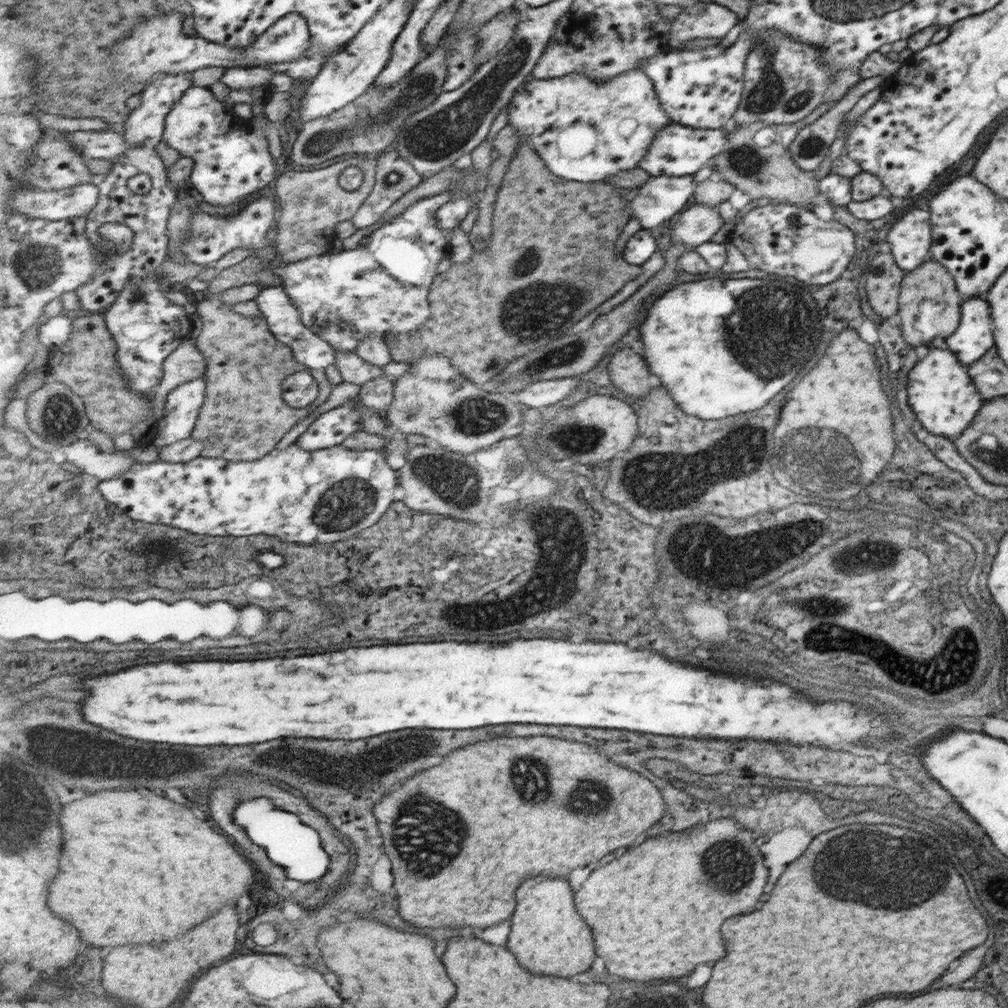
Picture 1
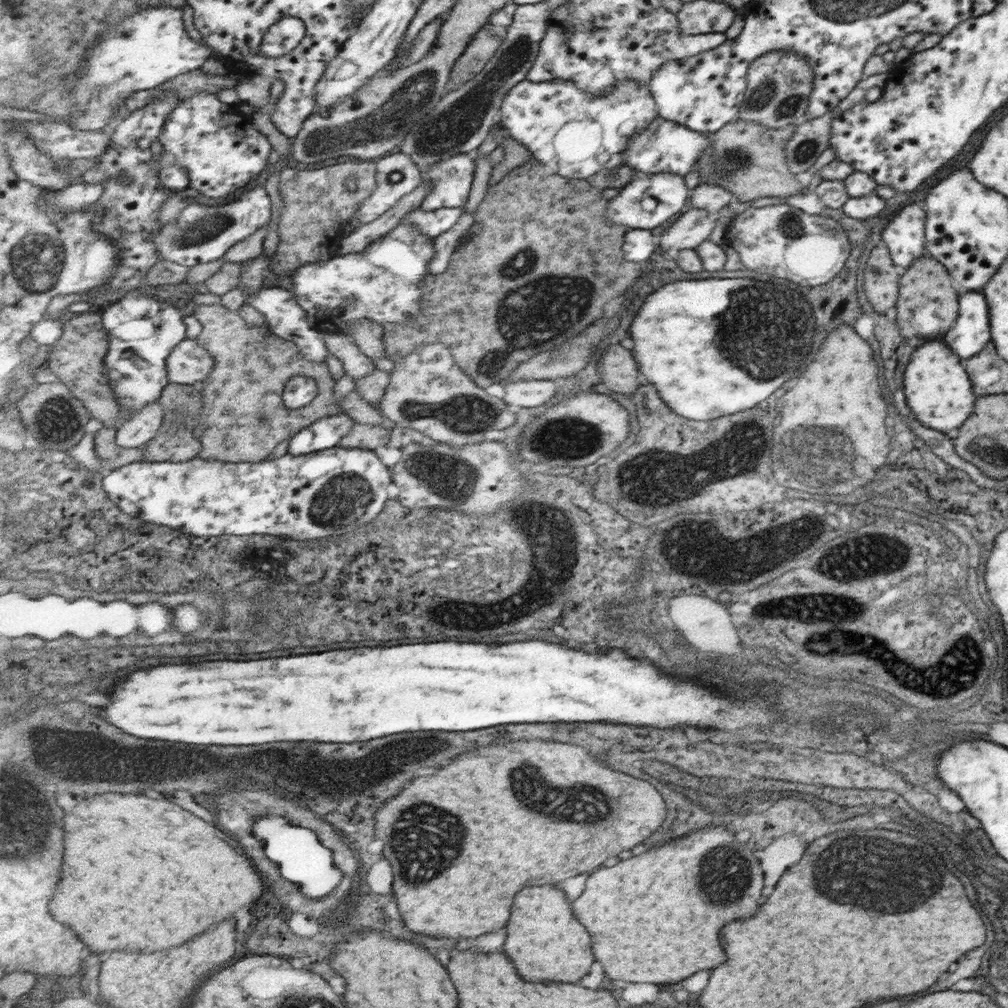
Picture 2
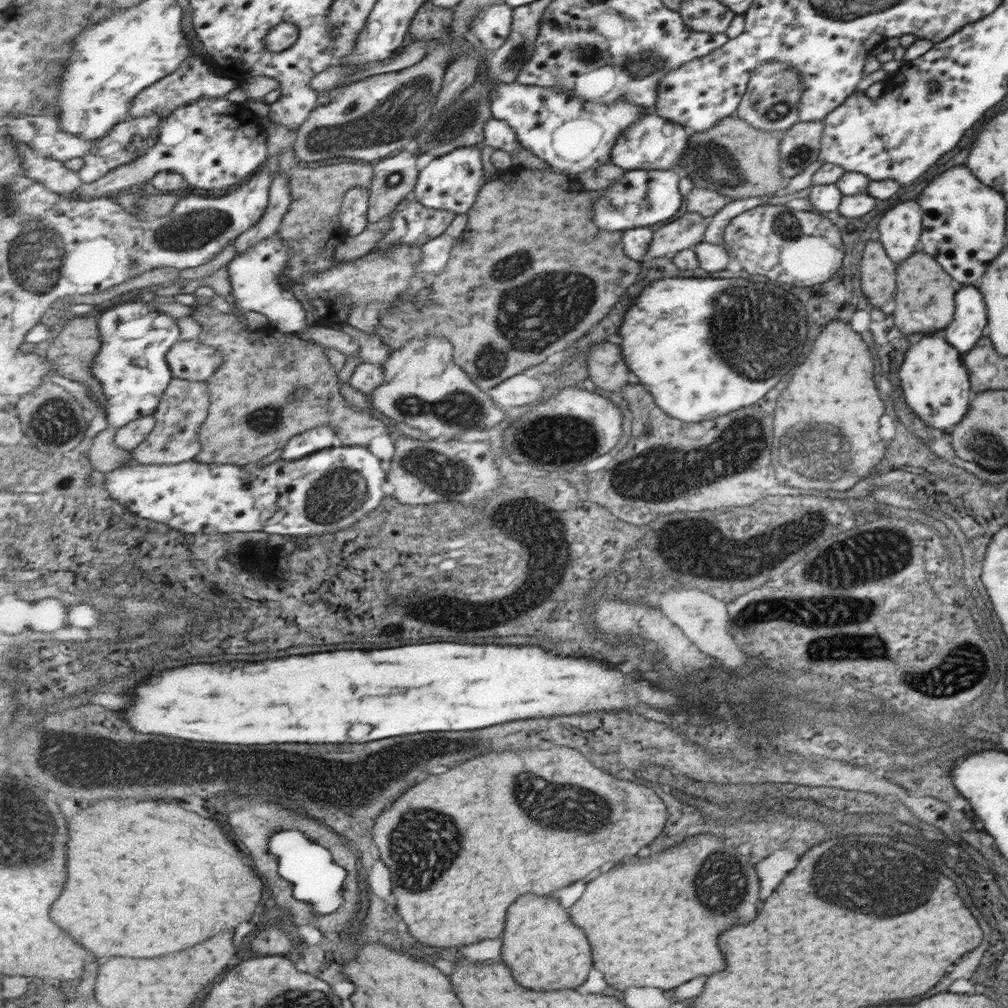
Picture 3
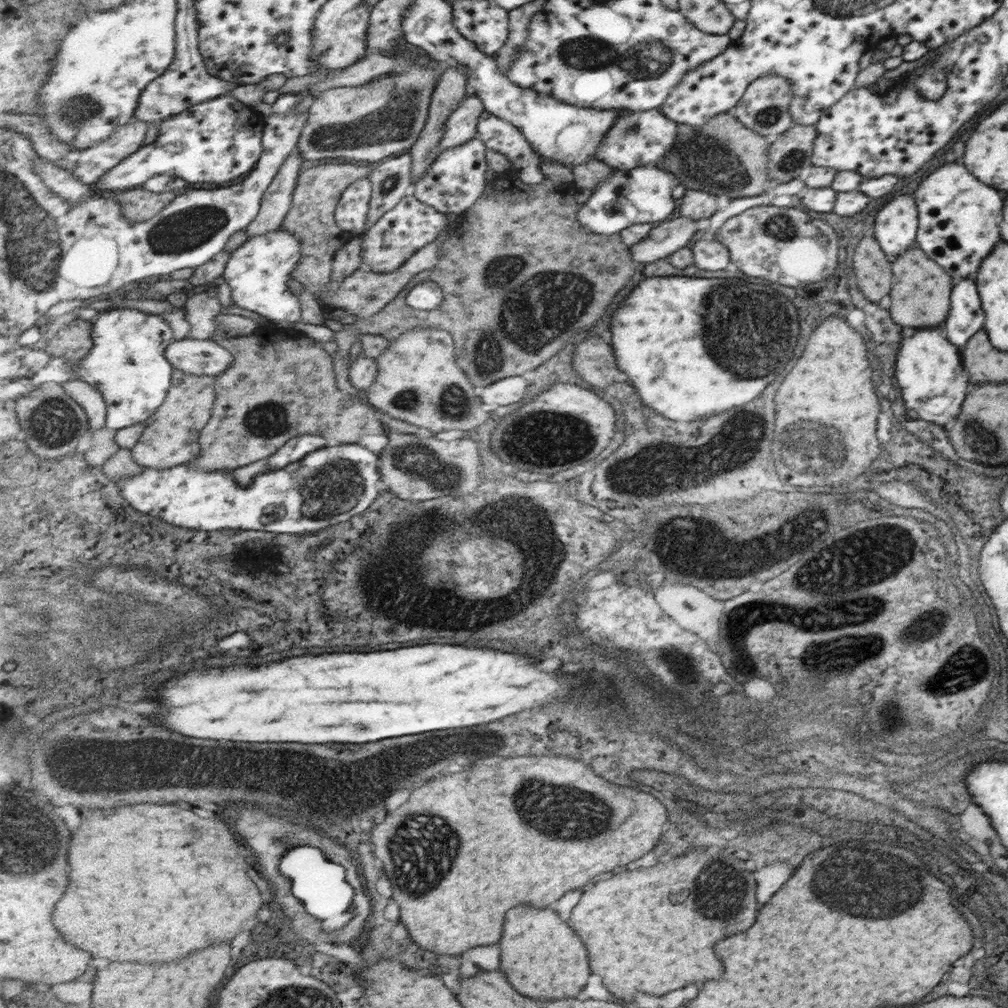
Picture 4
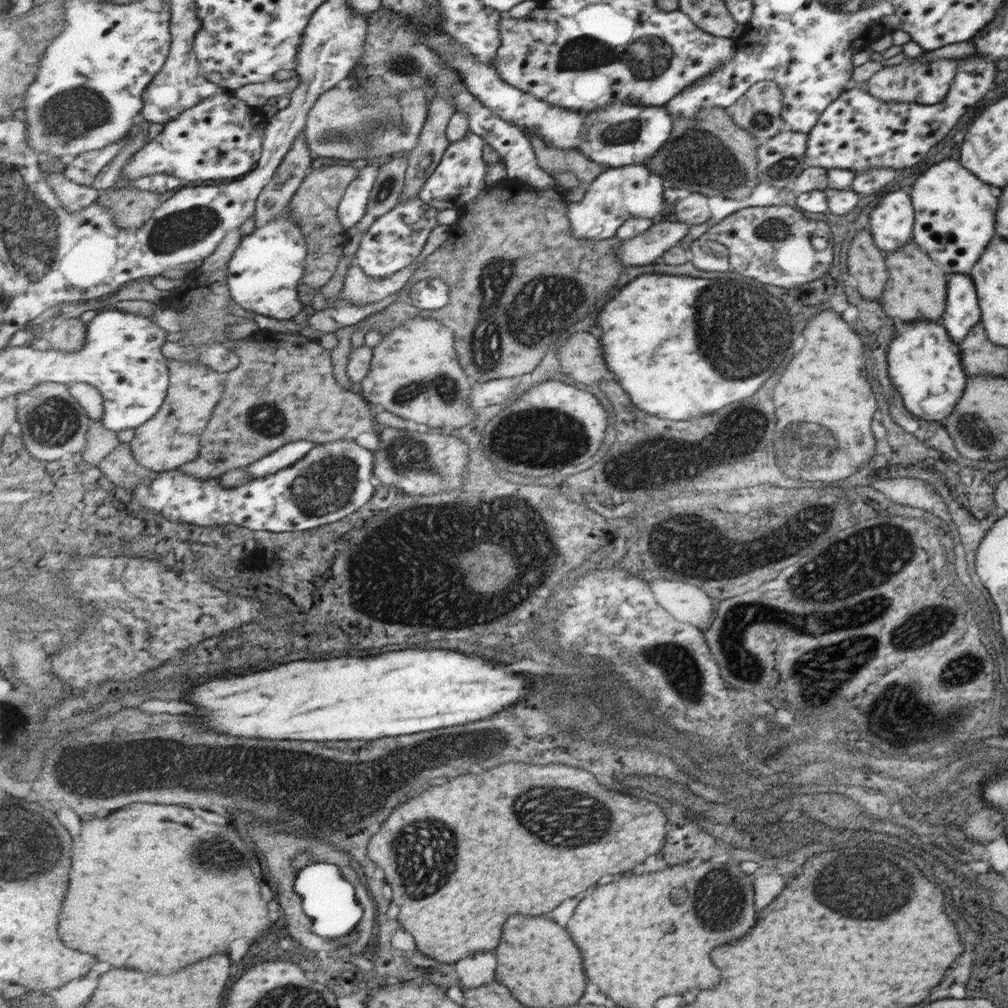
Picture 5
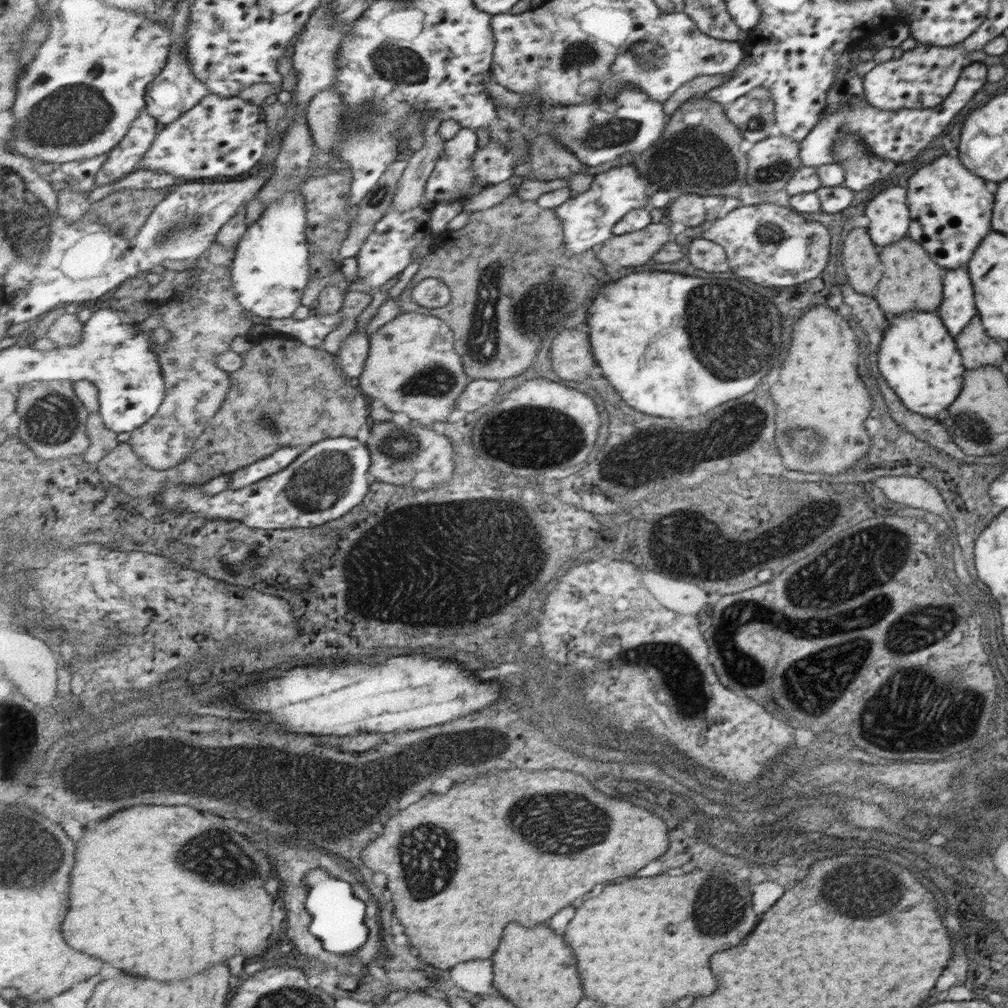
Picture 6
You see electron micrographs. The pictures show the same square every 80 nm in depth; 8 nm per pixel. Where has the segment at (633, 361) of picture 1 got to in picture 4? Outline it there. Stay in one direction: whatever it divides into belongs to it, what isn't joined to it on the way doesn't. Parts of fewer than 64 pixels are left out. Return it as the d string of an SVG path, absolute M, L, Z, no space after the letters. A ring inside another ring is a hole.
M598 336L587 337L576 346L572 364L578 376L598 388L607 390L618 382L629 381L629 375L617 366L612 345Z

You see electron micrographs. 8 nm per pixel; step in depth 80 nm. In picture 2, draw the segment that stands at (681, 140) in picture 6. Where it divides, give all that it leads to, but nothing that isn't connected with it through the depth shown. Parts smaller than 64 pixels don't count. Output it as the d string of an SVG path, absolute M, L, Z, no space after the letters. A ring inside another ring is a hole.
M738 119L729 122L709 134L713 145L698 158L693 172L697 172L699 183L720 186L728 190L738 202L755 200L759 197L777 196L786 198L805 190L787 168L784 144L791 136L792 127L771 129L756 122Z

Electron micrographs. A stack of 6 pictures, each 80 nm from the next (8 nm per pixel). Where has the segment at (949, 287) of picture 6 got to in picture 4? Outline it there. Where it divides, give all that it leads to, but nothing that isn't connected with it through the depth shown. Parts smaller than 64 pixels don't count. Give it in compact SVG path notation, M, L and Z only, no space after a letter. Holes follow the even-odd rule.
M959 279L950 294L951 318L943 322L943 330L959 348L983 326L983 312L979 308L981 298L975 290L977 284L973 280ZM915 330L909 336L903 336L899 342L899 350L895 356L895 380L899 384L905 408L915 410L917 418L947 428L953 422L953 416L959 414L959 406L967 394L967 376L963 376L963 368L959 362L959 352L953 344L949 344L939 330Z

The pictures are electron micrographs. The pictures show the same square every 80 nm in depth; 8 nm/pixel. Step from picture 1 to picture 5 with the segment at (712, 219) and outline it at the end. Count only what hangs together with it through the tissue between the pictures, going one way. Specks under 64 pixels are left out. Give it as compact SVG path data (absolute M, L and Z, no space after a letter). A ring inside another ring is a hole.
M662 221L654 224L645 233L630 239L622 239L616 254L625 266L647 266L653 264L668 248L679 245L689 224L679 221Z

